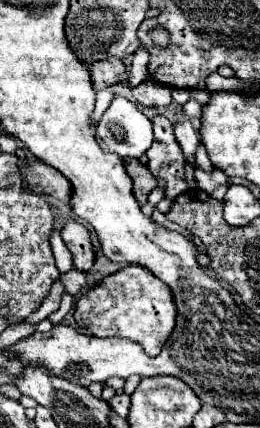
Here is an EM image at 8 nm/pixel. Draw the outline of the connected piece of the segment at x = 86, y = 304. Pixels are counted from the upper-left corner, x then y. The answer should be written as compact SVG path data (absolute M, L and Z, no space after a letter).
M126 266L112 276L104 278L90 292L82 294L74 318L86 334L92 336L118 336L138 342L148 356L158 356L164 342L170 338L176 324L176 304L172 302L172 290L150 270L142 266Z

